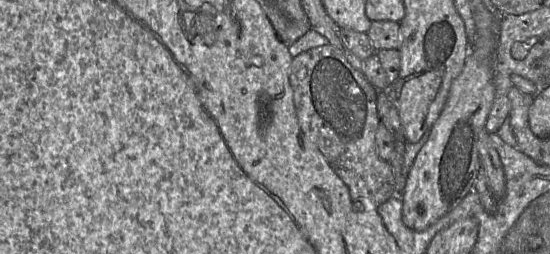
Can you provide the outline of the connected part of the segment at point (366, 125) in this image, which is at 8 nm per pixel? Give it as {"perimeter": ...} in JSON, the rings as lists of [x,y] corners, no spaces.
{"perimeter":[[[332,45],[316,47],[292,58],[289,82],[302,133],[318,148],[337,176],[345,183],[352,199],[365,201],[367,208],[377,209],[394,197],[396,192],[391,164],[379,158],[375,145],[375,134],[380,122],[377,112],[379,91]]]}

